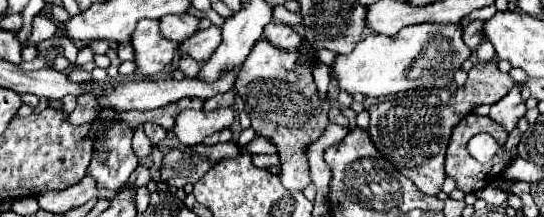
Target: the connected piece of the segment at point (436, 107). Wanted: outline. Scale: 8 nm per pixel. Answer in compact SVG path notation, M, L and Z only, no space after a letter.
M496 61L476 63L468 71L468 81L464 87L456 89L448 103L442 103L436 95L424 91L408 91L398 99L386 99L370 105L370 127L368 133L384 159L388 159L404 177L408 177L422 193L438 195L444 183L444 155L452 127L472 111L478 103L496 103L502 99L516 83L508 73L500 73Z

